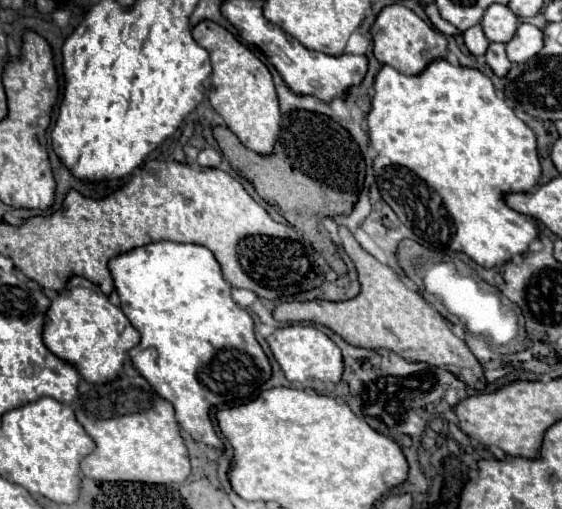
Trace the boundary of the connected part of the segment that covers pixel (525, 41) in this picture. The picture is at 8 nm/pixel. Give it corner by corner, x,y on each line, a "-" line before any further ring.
520,23
512,41
506,43
506,53
512,63
526,63
534,55
538,55
542,47
544,47
542,31
530,23

